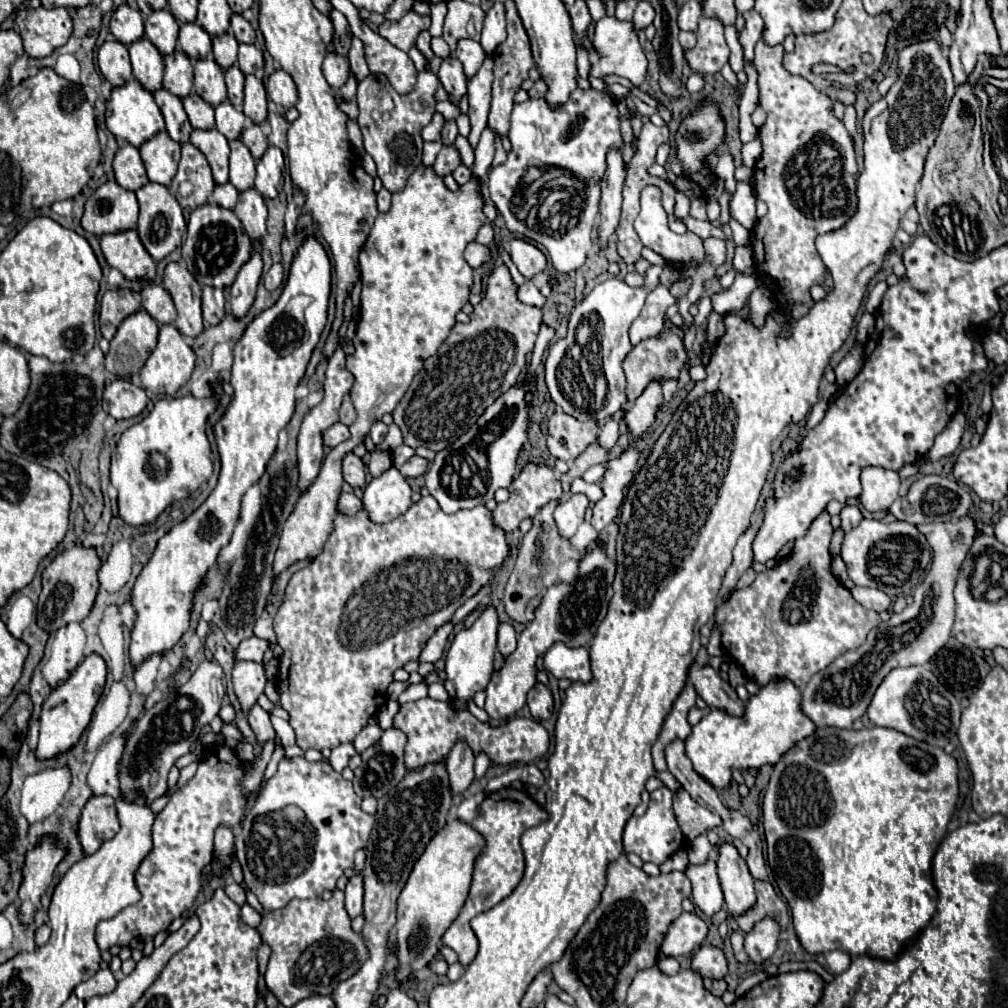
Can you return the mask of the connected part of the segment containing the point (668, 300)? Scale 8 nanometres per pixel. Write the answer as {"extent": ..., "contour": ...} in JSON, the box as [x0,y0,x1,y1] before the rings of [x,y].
{"extent":[629,284,675,346],"contour":[[[659,284],[647,296],[643,312],[639,314],[639,318],[629,328],[629,338],[633,346],[639,344],[641,340],[649,338],[649,336],[657,336],[665,328],[663,318],[665,318],[665,310],[671,304],[675,304],[675,296],[671,296],[671,292]]]}

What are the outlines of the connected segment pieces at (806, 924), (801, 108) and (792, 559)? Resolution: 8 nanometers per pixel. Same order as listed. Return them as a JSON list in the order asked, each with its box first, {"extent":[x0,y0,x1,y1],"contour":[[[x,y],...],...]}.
[{"extent":[763,728,959,960],"contour":[[[817,728],[815,736],[807,740],[799,740],[779,764],[773,766],[771,780],[765,788],[763,798],[763,828],[767,840],[767,860],[777,880],[781,894],[789,902],[789,910],[793,916],[795,932],[803,944],[803,948],[811,954],[823,954],[829,950],[845,950],[851,956],[875,956],[891,960],[897,952],[909,944],[933,918],[937,910],[937,892],[931,878],[931,860],[935,848],[939,848],[943,836],[947,834],[947,824],[955,812],[959,800],[959,780],[957,780],[957,760],[949,756],[943,748],[929,746],[927,742],[915,740],[911,736],[903,736],[903,732],[895,732],[893,728],[863,728],[863,730],[841,730],[841,728]]]},{"extent":[753,38,857,302],"contour":[[[763,38],[755,46],[753,66],[759,74],[759,106],[765,110],[767,120],[759,128],[763,154],[755,164],[755,194],[767,204],[767,214],[759,218],[753,230],[753,252],[761,278],[773,280],[779,290],[795,302],[809,300],[809,288],[813,284],[825,284],[829,272],[815,250],[815,236],[841,228],[855,212],[855,176],[857,162],[853,150],[853,138],[841,120],[833,114],[833,100],[819,92],[811,82],[799,76],[791,76],[783,64],[783,44],[767,48]]]},{"extent":[715,512,881,690],"contour":[[[823,512],[819,518],[815,518],[807,536],[795,540],[793,554],[787,560],[779,562],[771,570],[757,574],[751,586],[735,590],[729,598],[729,604],[719,606],[715,612],[715,620],[719,622],[723,632],[723,648],[759,686],[765,686],[775,678],[787,678],[801,690],[809,682],[809,676],[827,668],[843,652],[859,648],[867,634],[881,622],[877,612],[859,606],[853,600],[851,592],[833,576],[829,540],[829,514]]]}]

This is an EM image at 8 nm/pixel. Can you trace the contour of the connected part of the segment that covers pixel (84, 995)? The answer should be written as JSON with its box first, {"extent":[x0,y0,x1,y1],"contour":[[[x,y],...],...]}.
{"extent":[73,970,117,1000],"contour":[[[99,970],[95,976],[91,976],[87,982],[81,982],[73,994],[79,996],[79,1000],[89,1000],[93,996],[105,996],[107,992],[113,992],[117,986],[117,980],[113,978],[111,970]]]}

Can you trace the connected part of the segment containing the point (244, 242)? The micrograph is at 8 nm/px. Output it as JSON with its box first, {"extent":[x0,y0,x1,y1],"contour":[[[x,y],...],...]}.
{"extent":[183,204,251,286],"contour":[[[203,204],[191,212],[187,222],[187,240],[183,244],[183,260],[187,270],[197,278],[201,286],[231,286],[249,254],[251,238],[247,232],[243,232],[243,224],[239,224],[239,218],[233,210],[219,208],[217,204]]]}

